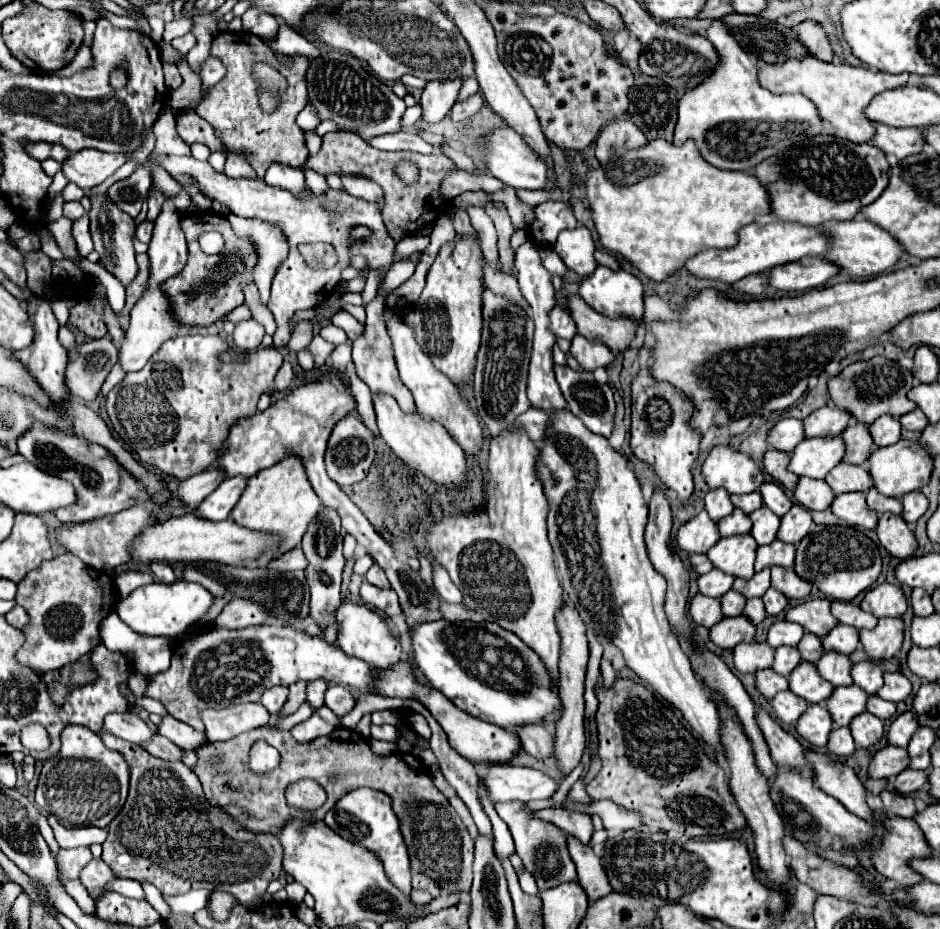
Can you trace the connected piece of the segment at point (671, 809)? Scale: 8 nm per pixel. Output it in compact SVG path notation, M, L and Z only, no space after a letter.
M602 679L596 683L596 697L600 701L596 723L598 723L598 753L602 761L602 769L588 783L586 791L594 801L610 799L624 809L632 809L642 813L644 823L650 827L658 827L662 831L682 831L690 837L702 835L730 835L744 827L744 817L736 809L732 795L728 791L728 781L724 769L706 755L704 745L686 729L676 717L670 705L662 705L662 701L644 685L630 679L616 679L612 687L604 687Z

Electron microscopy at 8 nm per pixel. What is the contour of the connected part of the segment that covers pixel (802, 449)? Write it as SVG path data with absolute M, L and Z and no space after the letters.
M840 435L804 439L792 451L788 469L800 477L824 479L838 463L842 463L844 451L846 443Z

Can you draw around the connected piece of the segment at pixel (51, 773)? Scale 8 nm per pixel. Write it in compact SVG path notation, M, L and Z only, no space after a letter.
M68 725L60 737L60 753L44 761L36 787L40 813L54 815L64 827L108 827L128 797L130 771L124 757L106 749L102 739L82 725Z

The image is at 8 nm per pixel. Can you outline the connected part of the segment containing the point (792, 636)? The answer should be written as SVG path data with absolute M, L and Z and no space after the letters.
M776 621L770 631L768 631L768 643L772 647L780 647L780 645L790 645L796 647L798 641L804 635L804 627L792 623L792 621Z

